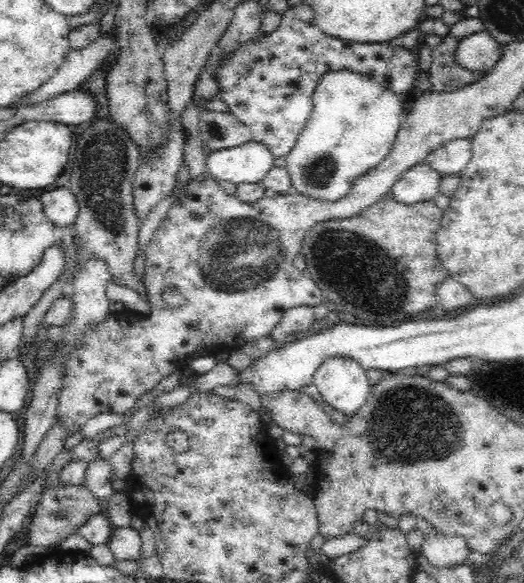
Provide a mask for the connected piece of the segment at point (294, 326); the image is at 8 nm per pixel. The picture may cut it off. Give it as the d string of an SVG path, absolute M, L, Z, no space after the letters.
M305 305L289 309L270 334L274 339L274 349L287 343L285 339L289 333L306 333L315 322L313 315L312 309Z

